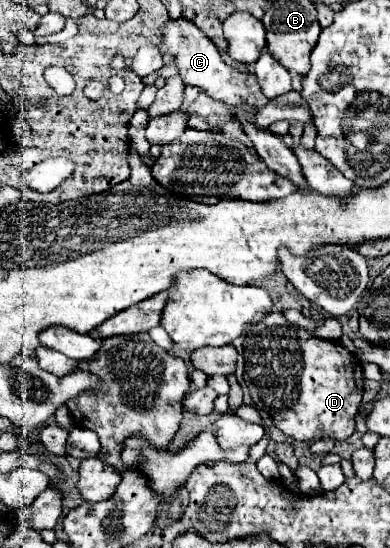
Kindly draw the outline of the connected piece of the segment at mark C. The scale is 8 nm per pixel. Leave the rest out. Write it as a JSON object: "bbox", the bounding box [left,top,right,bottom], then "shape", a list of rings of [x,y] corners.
{"bbox":[158,17,268,107],"shape":[[[186,17],[168,19],[164,23],[158,45],[166,47],[168,55],[174,57],[174,63],[178,67],[178,73],[180,73],[184,85],[196,85],[202,91],[206,91],[210,97],[224,101],[228,105],[238,105],[240,101],[244,101],[248,105],[260,107],[260,105],[268,103],[268,99],[262,95],[262,91],[256,83],[256,77],[252,73],[244,73],[244,71],[238,71],[238,69],[226,65],[220,51],[216,49],[216,45]]]}

